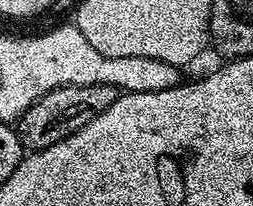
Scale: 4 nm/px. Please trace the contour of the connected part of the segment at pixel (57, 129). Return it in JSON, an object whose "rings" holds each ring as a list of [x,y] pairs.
{"rings":[[[93,84],[92,86],[64,86],[44,94],[23,116],[19,116],[16,121],[16,131],[18,141],[23,149],[30,152],[39,152],[41,148],[52,146],[64,138],[68,138],[76,130],[88,126],[92,118],[104,114],[112,102],[118,100],[120,93],[117,88],[107,84]]]}

